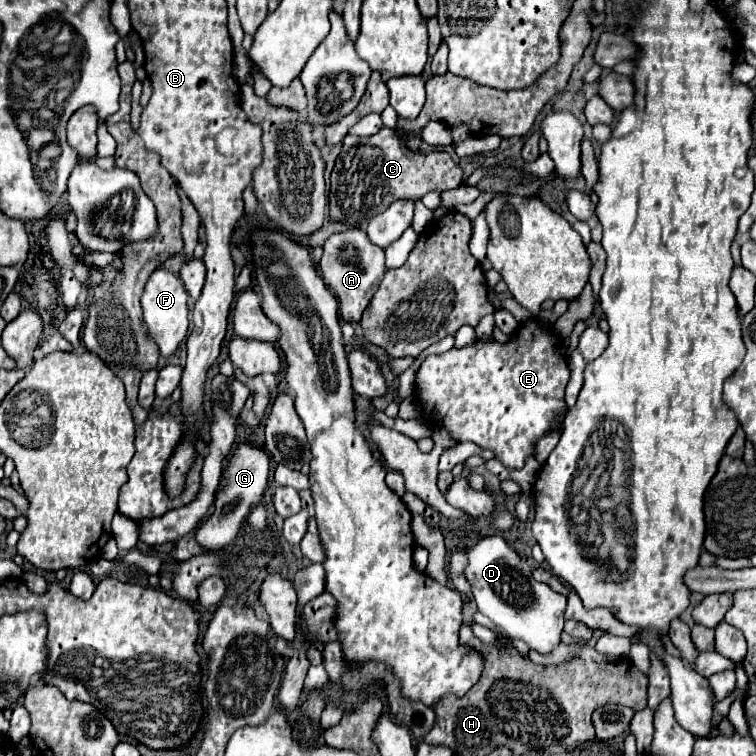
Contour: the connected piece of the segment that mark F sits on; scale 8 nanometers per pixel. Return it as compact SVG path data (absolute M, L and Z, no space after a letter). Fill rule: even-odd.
M155 270L145 284L145 292L141 296L141 306L143 306L143 320L147 326L149 338L159 346L159 352L163 358L173 356L189 332L187 290L185 290L183 282L169 270Z

